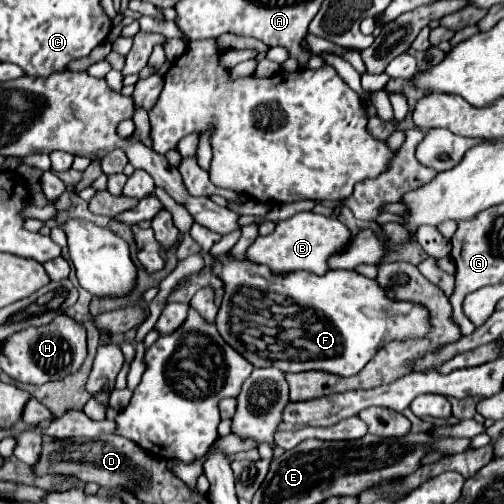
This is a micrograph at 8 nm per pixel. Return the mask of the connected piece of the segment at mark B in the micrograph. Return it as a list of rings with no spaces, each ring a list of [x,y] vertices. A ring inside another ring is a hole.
[[[300,212],[288,220],[278,222],[272,234],[258,236],[256,242],[248,248],[246,258],[258,264],[264,264],[278,274],[306,270],[322,276],[330,270],[328,260],[336,254],[342,254],[350,244],[350,238],[352,238],[350,230],[342,222],[338,222],[338,218],[322,216],[314,212]]]

